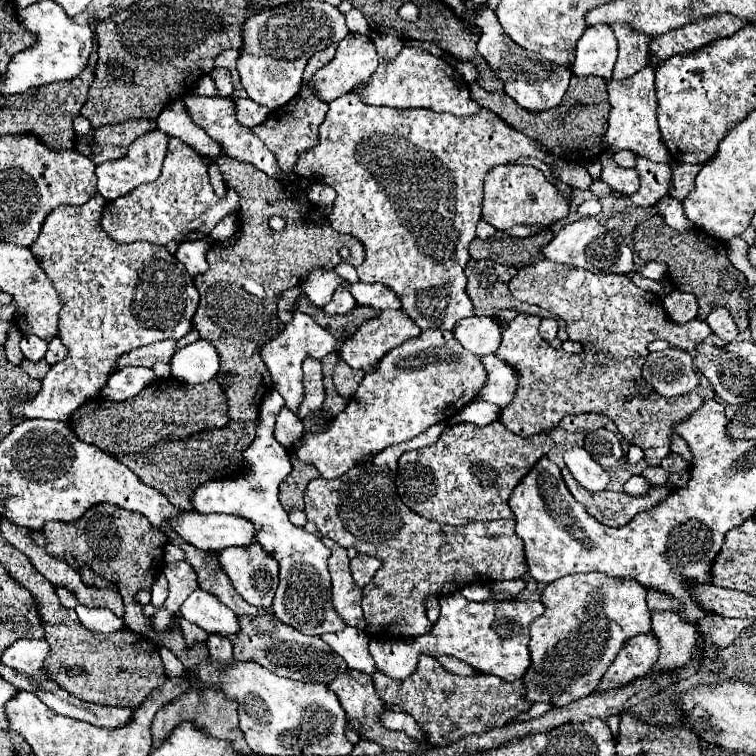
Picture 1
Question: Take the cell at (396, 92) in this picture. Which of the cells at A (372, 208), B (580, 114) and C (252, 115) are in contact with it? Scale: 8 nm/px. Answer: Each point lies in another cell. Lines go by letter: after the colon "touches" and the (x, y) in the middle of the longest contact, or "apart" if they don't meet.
A: touches (416, 107)
B: touches (472, 98)
C: apart

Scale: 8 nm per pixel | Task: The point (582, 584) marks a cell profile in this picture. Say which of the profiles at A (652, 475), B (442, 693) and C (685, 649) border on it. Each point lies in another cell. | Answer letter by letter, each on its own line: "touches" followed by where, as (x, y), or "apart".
A: apart
B: touches (526, 691)
C: touches (650, 620)

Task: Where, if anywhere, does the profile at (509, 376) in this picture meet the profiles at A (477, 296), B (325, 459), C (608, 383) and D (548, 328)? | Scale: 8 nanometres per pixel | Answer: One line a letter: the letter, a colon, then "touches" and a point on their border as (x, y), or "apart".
A: apart
B: touches (485, 377)
C: touches (516, 377)
D: apart

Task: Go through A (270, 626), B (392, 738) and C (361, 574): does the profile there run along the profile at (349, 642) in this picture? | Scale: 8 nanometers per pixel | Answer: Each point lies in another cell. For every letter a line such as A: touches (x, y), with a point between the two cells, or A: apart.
A: touches (334, 651)
B: touches (360, 671)
C: apart

